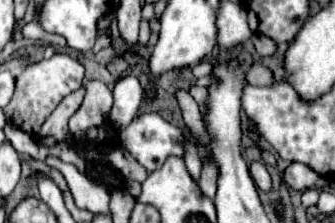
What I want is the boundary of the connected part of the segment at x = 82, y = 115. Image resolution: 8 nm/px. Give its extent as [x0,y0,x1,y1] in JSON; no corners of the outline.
[69,80,113,138]

